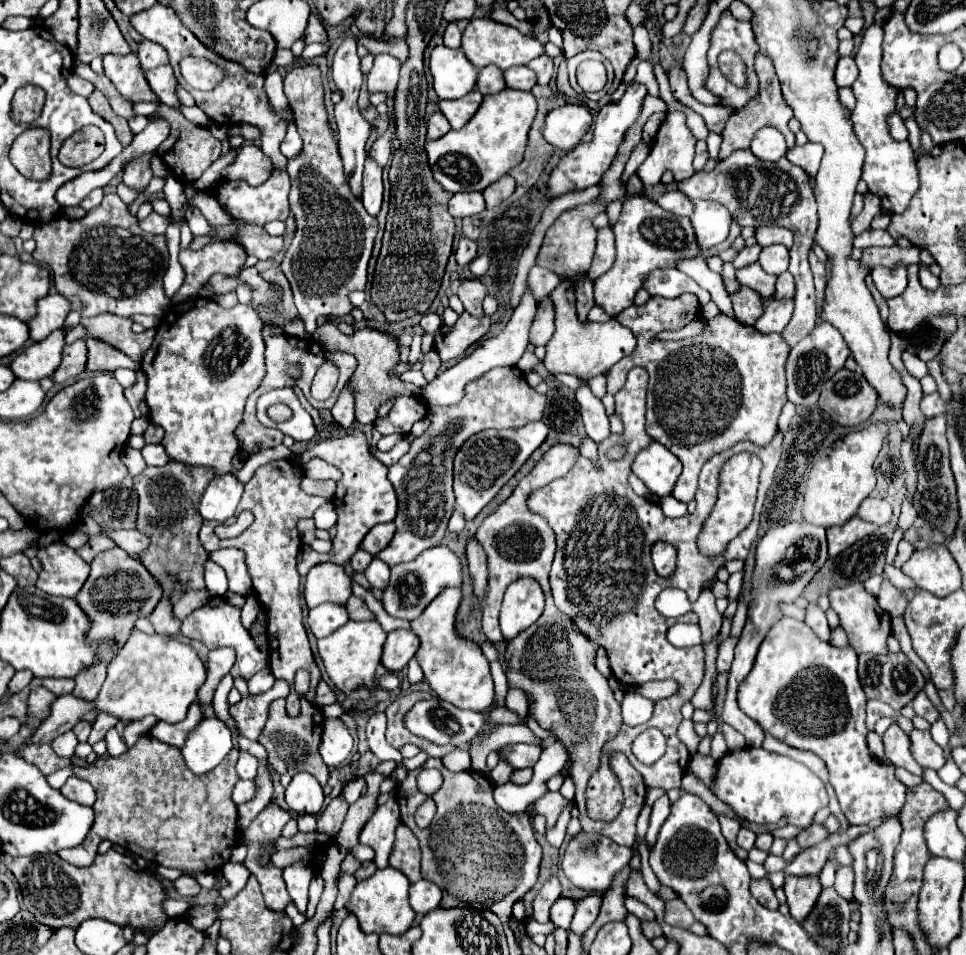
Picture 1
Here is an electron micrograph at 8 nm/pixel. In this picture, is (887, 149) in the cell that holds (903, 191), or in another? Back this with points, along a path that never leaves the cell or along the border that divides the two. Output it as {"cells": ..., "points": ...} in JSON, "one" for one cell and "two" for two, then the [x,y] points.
{"cells":"one","points":[[891,170]]}

